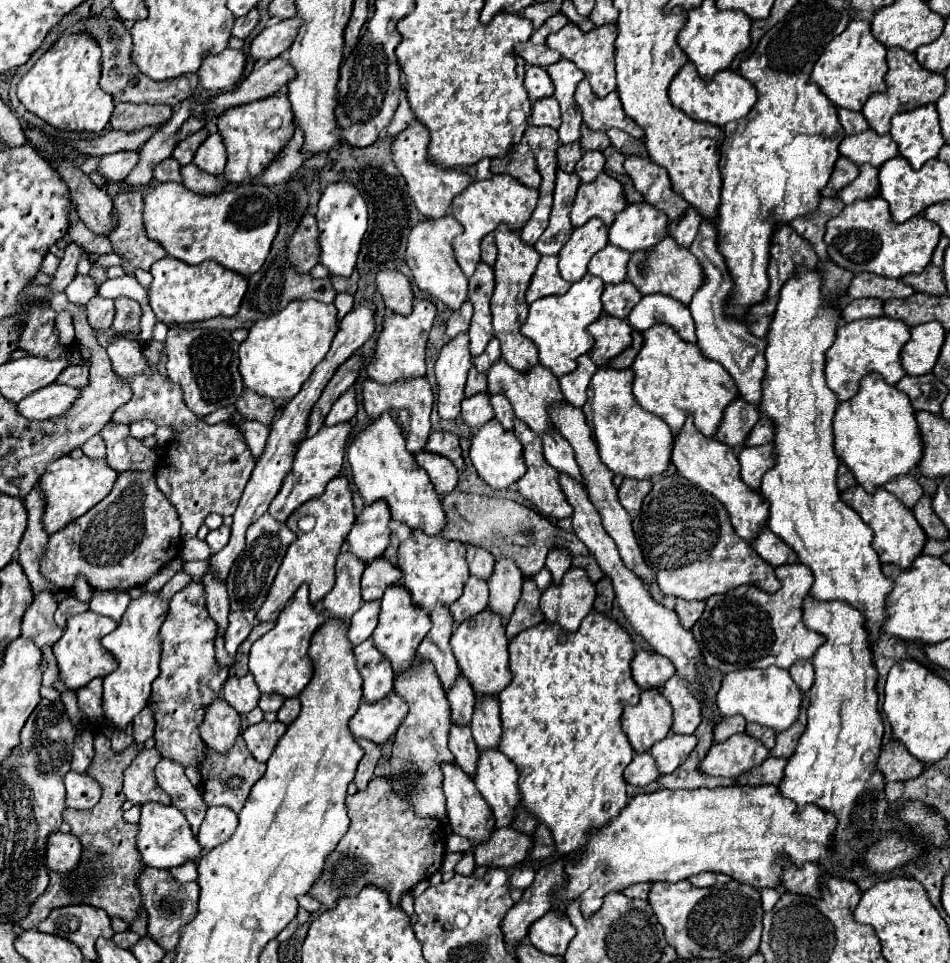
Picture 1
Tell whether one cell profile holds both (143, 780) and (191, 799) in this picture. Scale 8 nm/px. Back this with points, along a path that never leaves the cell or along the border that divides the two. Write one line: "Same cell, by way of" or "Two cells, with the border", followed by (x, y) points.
Two cells, with the border (162, 757), (155, 766), (154, 775), (159, 786), (169, 794), (172, 805)

